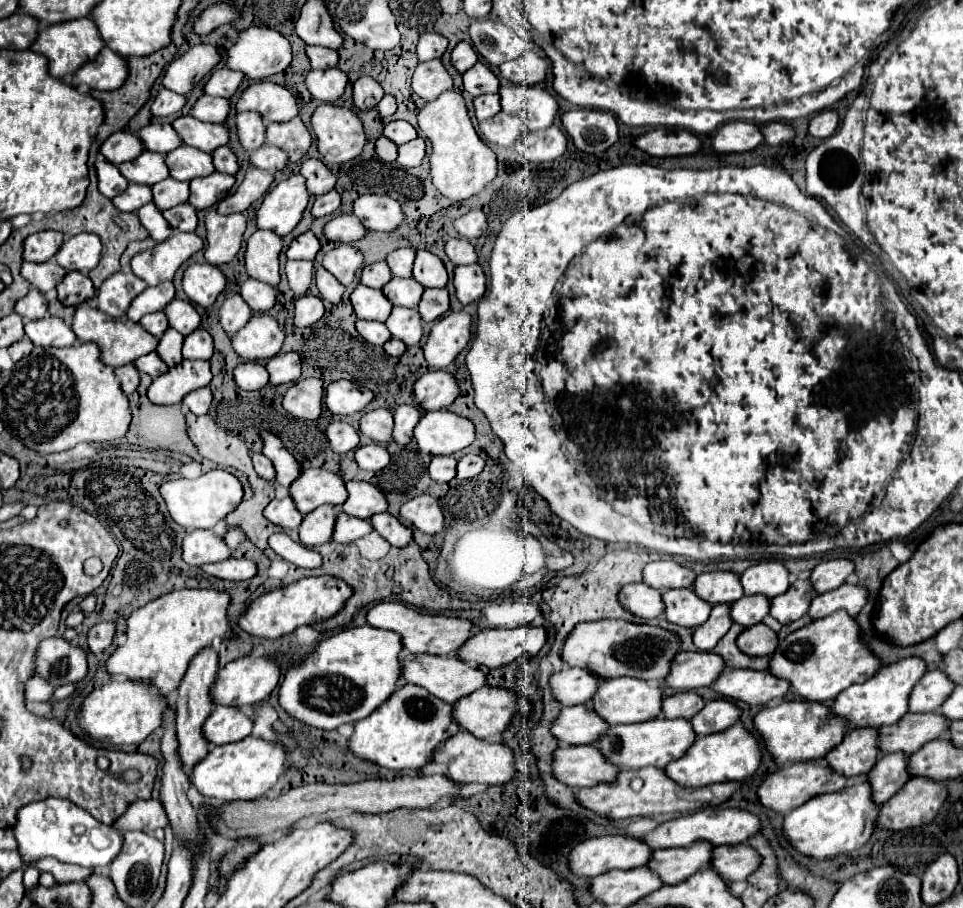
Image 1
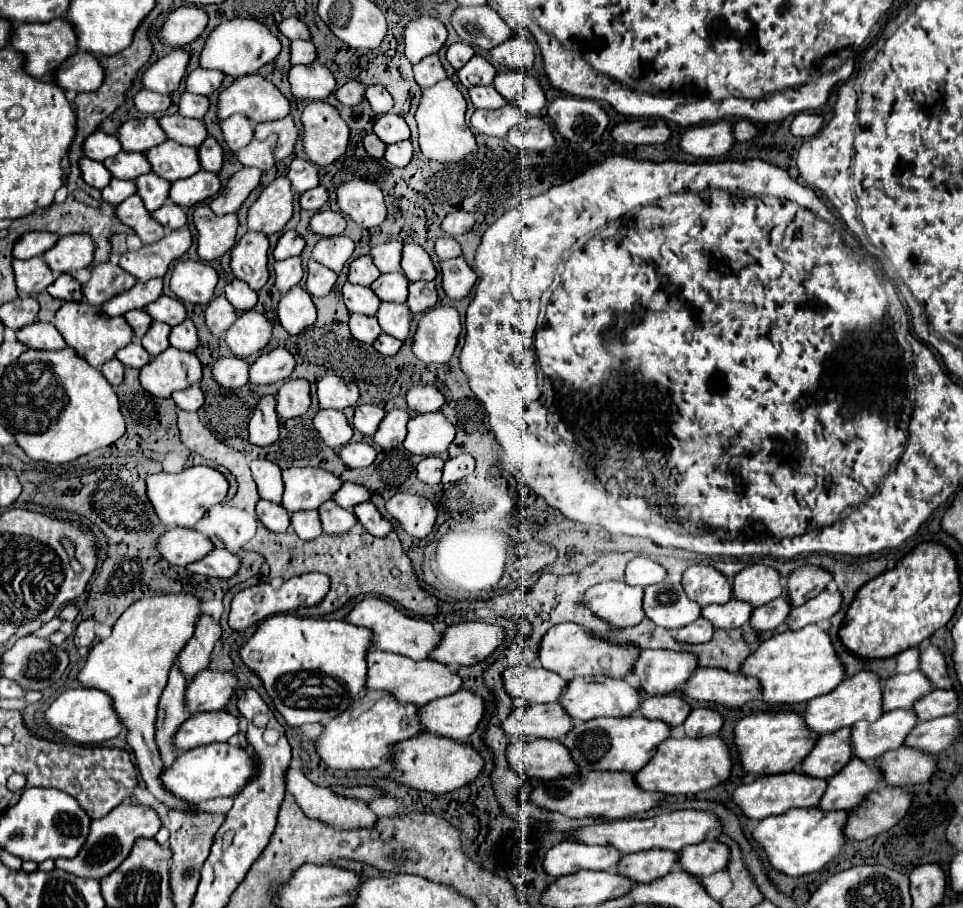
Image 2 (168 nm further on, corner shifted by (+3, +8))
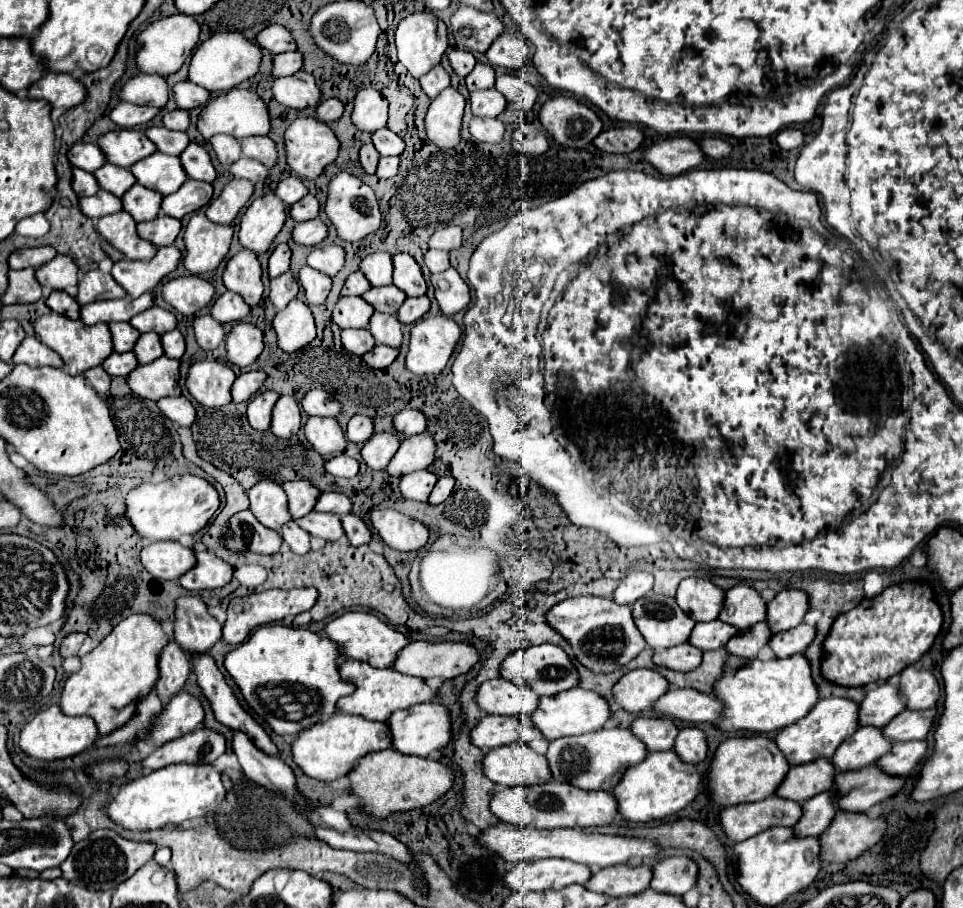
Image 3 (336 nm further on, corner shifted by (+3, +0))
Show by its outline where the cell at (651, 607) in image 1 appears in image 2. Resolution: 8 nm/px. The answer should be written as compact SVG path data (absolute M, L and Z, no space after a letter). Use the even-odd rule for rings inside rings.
M609 581L589 587L589 591L583 597L583 603L593 615L607 621L611 629L627 629L639 625L645 617L641 611L641 595L643 595L641 587L629 587L625 581Z

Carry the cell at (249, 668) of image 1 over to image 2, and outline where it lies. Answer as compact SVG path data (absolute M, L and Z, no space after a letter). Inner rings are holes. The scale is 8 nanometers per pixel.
M201 671L187 685L185 705L191 715L201 711L221 711L233 695L241 693L241 685L233 673Z

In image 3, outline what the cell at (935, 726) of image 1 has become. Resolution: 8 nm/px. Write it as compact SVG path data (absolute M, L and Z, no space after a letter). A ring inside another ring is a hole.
M861 727L861 731L857 729L849 739L845 739L845 743L841 743L837 755L831 757L831 763L837 771L863 769L889 753L891 745L893 743L881 735L881 727Z

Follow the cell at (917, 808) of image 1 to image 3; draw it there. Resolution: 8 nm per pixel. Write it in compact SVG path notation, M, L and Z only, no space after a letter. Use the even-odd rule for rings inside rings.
M837 811L833 823L825 833L821 833L821 859L825 863L843 863L859 857L863 851L871 849L887 831L887 819L883 815L869 817L867 813L847 813Z

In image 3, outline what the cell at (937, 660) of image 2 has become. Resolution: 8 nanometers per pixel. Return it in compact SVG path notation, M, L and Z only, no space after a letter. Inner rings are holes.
M909 665L901 673L901 685L899 689L905 695L909 709L929 709L935 707L941 697L941 687L937 683L937 677L933 671Z

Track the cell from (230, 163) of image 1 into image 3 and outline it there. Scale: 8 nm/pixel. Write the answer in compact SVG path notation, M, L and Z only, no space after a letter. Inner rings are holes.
M191 143L179 157L181 157L181 163L183 163L189 179L207 181L207 183L211 183L215 179L215 167L213 167L211 157L205 147Z

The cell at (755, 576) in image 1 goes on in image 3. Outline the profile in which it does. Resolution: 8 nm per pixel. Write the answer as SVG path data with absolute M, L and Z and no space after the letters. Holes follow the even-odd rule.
M735 585L725 593L725 607L719 619L743 631L765 619L765 607L767 603L759 591L749 585Z

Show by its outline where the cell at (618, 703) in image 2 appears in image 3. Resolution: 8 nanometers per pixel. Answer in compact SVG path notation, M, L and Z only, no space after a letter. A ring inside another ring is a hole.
M573 687L569 691L561 691L557 695L549 695L549 697L541 697L539 707L535 713L531 715L521 715L521 719L533 721L543 737L547 741L553 741L557 737L569 737L569 735L581 735L581 733L591 733L601 729L609 719L613 717L609 701L605 697L601 697L595 691L587 691L581 687Z

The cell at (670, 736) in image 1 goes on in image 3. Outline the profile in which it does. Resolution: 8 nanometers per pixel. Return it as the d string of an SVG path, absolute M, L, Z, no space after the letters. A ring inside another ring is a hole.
M599 729L585 735L573 735L569 739L555 739L549 743L547 761L553 773L553 779L563 783L579 785L581 789L613 789L625 771L641 759L645 759L649 751L645 751L645 743L641 743L631 729Z

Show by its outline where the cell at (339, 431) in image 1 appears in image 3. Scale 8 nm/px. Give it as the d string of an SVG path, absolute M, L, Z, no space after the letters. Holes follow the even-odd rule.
M309 417L305 425L305 437L323 457L339 455L347 447L345 433L335 417Z

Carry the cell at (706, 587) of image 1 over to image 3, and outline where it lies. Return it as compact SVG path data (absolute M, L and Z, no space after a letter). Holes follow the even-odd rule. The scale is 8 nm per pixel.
M687 577L679 583L677 603L693 621L713 621L719 617L725 593L709 579Z

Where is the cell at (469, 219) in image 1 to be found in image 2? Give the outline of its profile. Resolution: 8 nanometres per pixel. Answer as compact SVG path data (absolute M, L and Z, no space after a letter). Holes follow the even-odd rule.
M455 211L455 213L449 213L443 223L441 223L441 229L449 235L449 237L457 237L461 233L467 233L475 223L475 217L465 213L465 211Z

